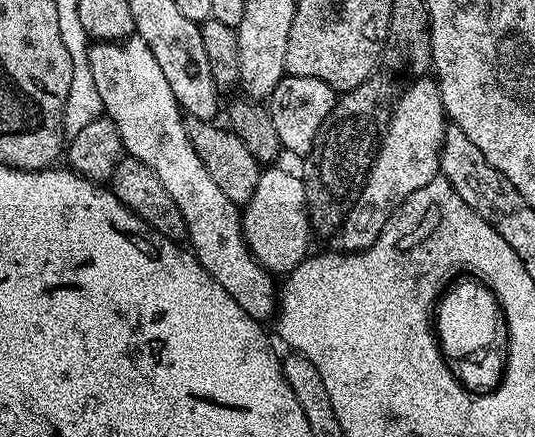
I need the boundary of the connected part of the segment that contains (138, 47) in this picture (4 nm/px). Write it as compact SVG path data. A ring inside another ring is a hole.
M132 35L124 37L122 41L101 41L88 48L87 58L89 71L93 71L93 84L101 95L104 114L117 127L126 156L136 157L138 161L145 163L145 167L153 170L157 179L161 179L165 191L169 191L173 203L177 203L177 211L181 211L185 218L186 240L201 267L205 267L205 271L209 271L209 275L213 275L213 279L217 279L217 283L221 283L221 287L225 287L225 291L229 291L229 295L233 295L237 303L241 303L243 310L254 321L263 323L266 322L266 317L274 318L277 313L276 278L264 269L247 246L243 237L240 206L231 202L229 195L225 195L225 191L221 191L221 187L213 183L209 171L205 171L205 163L201 163L197 151L193 151L193 143L189 143L189 135L183 122L185 114L180 109L169 82L165 80L157 59L153 59L153 51L149 51L145 39Z

